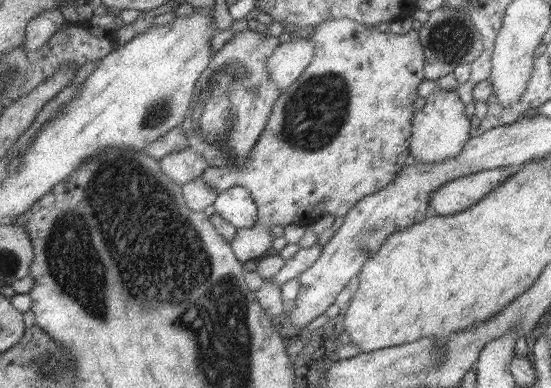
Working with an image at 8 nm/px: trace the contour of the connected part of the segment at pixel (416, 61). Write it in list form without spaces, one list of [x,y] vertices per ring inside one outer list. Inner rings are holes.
[[[337,18],[335,20],[326,20],[315,26],[311,36],[308,36],[306,39],[313,46],[313,57],[306,66],[306,69],[285,90],[280,91],[280,95],[273,103],[272,111],[261,134],[257,137],[254,146],[249,149],[245,162],[240,167],[233,165],[226,167],[208,166],[199,176],[202,178],[203,184],[209,190],[213,188],[213,192],[217,194],[223,192],[223,190],[227,190],[227,188],[231,188],[233,185],[241,186],[250,193],[250,197],[256,204],[256,221],[253,221],[250,227],[237,228],[235,236],[229,241],[235,258],[242,263],[247,262],[247,260],[257,260],[258,256],[263,256],[265,252],[271,250],[271,241],[273,240],[271,234],[272,226],[276,224],[283,227],[293,223],[304,224],[326,214],[333,215],[338,222],[358,200],[373,194],[373,192],[378,192],[381,188],[385,188],[389,184],[389,181],[407,165],[405,164],[405,158],[409,155],[408,146],[414,115],[413,101],[417,97],[416,90],[418,84],[425,79],[422,71],[425,57],[423,57],[423,48],[421,47],[421,43],[419,43],[418,31],[411,28],[407,33],[397,35],[391,33],[391,31],[386,33],[379,32],[373,26],[365,26],[348,18]]]

